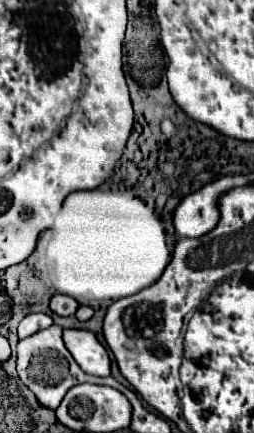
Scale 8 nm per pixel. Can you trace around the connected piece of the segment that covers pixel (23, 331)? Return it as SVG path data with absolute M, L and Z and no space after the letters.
M41 312L39 314L27 314L19 324L19 338L27 338L39 330L49 328L51 324L53 324L53 320L47 314L41 314Z

